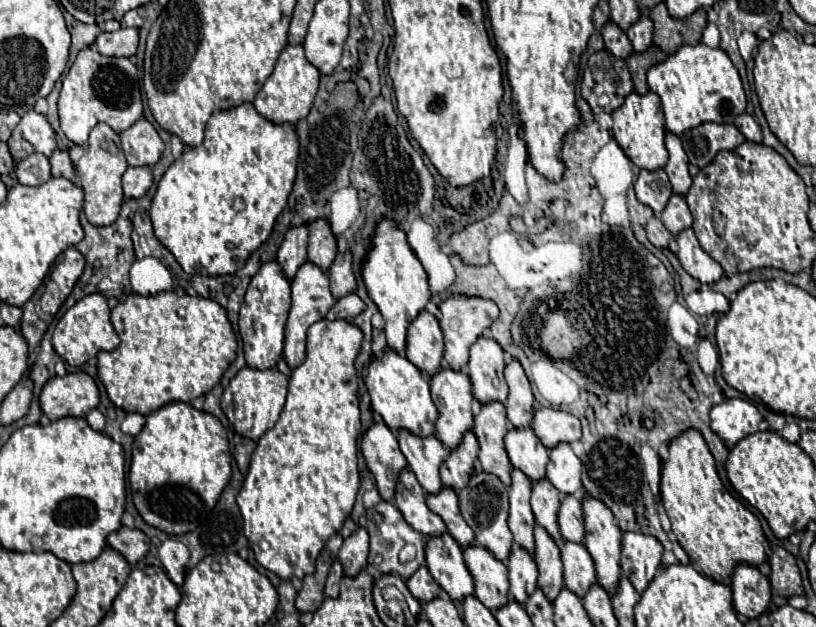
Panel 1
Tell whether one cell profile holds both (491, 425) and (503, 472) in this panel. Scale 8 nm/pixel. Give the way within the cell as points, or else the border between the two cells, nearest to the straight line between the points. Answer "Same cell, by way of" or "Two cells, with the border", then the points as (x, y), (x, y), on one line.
Same cell, by way of (492, 449)

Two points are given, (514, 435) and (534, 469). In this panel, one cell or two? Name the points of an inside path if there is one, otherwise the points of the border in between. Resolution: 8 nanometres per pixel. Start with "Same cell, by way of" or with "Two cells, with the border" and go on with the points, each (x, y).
Same cell, by way of (528, 448)

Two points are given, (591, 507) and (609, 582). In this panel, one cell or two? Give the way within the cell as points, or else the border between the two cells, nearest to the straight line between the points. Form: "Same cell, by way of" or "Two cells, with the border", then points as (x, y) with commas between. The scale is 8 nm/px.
Same cell, by way of (607, 568)

